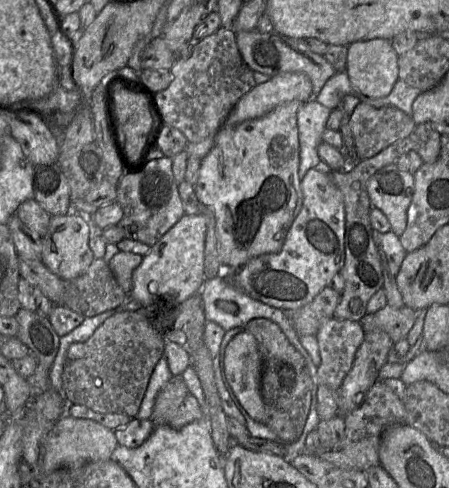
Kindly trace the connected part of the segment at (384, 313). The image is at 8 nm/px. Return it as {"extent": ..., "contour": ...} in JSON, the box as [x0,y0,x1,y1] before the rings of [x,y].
{"extent":[359,304,417,343],"contour":[[[387,304],[375,313],[366,314],[359,322],[366,333],[382,330],[390,336],[393,343],[396,343],[406,338],[416,318],[417,311],[406,305],[394,308]]]}

